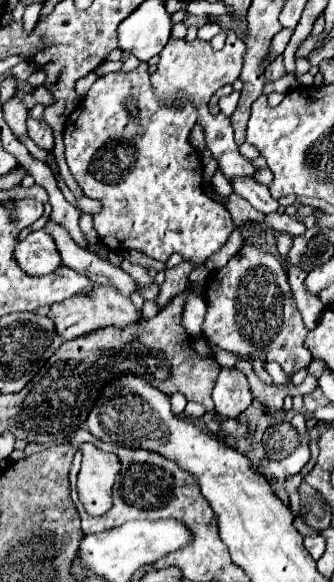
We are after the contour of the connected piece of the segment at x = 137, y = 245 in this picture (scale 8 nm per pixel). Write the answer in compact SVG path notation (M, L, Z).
M140 63L138 69L134 69L132 73L110 73L110 75L104 75L100 79L96 79L96 83L90 87L86 99L72 111L72 115L68 115L66 119L66 127L64 127L64 145L66 145L66 161L68 161L68 167L76 179L76 183L80 185L80 189L84 191L86 197L90 199L96 199L102 203L102 209L100 213L94 215L94 229L98 231L100 235L100 241L102 245L106 245L108 249L112 251L126 251L126 249L136 249L136 251L142 251L154 259L162 259L166 261L172 253L180 253L184 259L192 259L196 263L204 263L212 253L216 253L224 243L226 239L230 237L232 229L234 229L234 223L232 223L232 217L228 213L226 207L222 207L220 203L212 201L206 191L204 191L204 181L202 181L202 161L200 161L200 153L188 143L188 135L194 127L198 119L198 111L194 107L194 103L190 99L180 99L180 101L174 101L170 105L162 103L154 91L152 91L152 85L150 85L150 73L148 73L148 63Z

